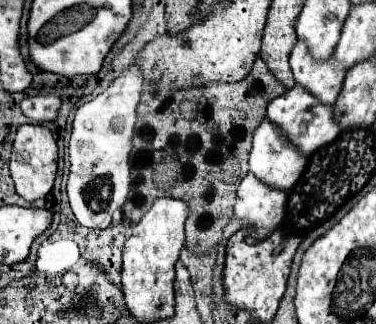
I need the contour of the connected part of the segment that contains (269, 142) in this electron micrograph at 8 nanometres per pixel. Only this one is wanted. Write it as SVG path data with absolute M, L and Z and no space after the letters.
M263 119L263 123L253 133L253 147L249 153L249 173L253 173L257 179L261 179L265 185L269 185L273 189L289 191L293 187L293 183L297 183L299 175L303 173L305 163L307 163L307 159L287 139L281 137L277 127L273 127L273 123Z

